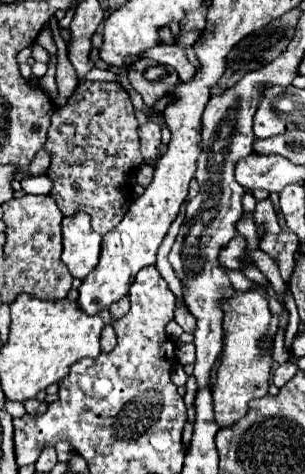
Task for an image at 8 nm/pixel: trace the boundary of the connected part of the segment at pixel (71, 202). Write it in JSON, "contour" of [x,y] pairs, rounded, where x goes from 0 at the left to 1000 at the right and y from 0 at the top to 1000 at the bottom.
{"contour":[[[269,171],[223,217],[177,234],[170,264],[157,272],[157,297],[144,310],[170,335],[157,352],[157,373],[177,386],[164,416],[190,428],[197,445],[210,454],[243,454],[262,445],[289,449],[321,496],[367,487],[400,466],[413,441],[433,428],[433,390],[420,390],[433,378],[420,369],[433,369],[472,344],[452,297],[452,251],[439,243],[426,200],[400,188],[400,179],[348,171]]]}

